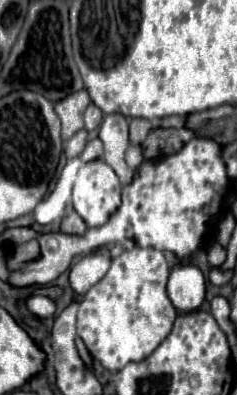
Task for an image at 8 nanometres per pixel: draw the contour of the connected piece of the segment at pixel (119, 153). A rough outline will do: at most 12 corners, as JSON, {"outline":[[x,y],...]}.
{"outline":[[109,114],[99,126],[105,162],[121,184],[133,180],[125,162],[127,118]]}

